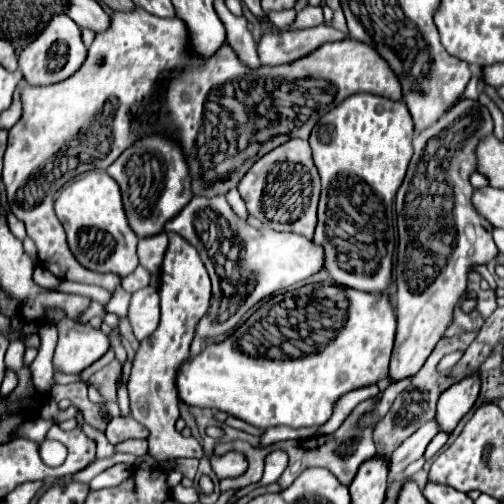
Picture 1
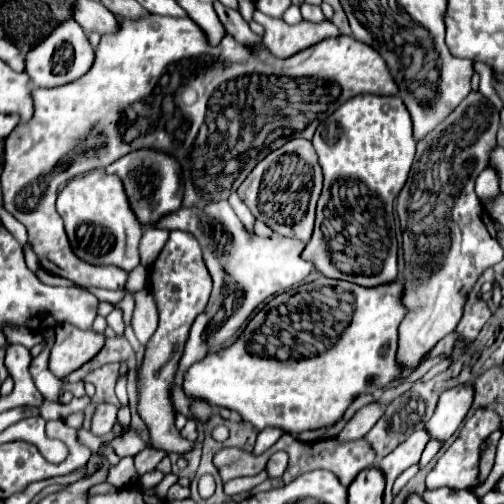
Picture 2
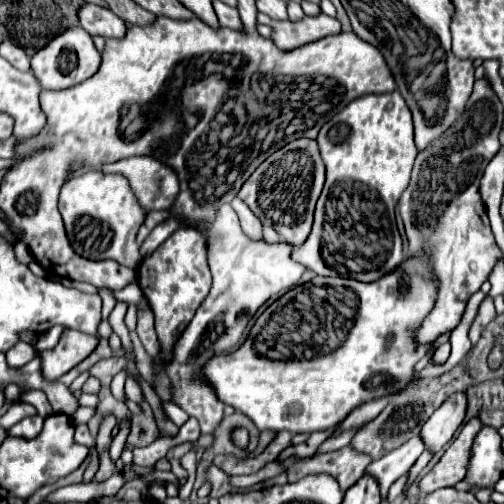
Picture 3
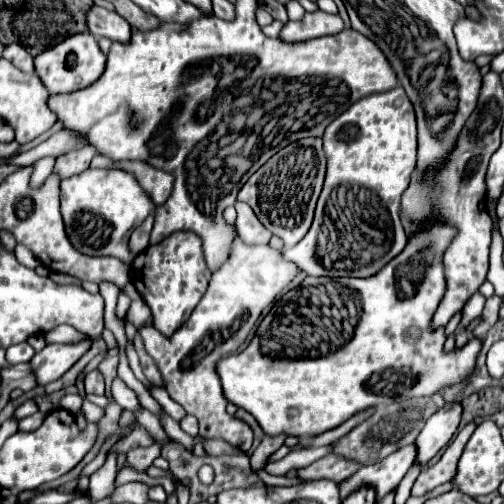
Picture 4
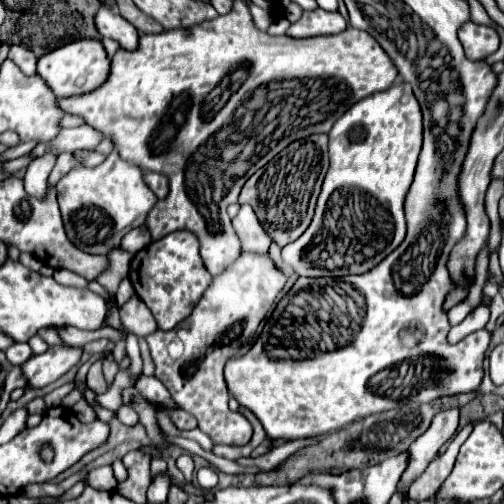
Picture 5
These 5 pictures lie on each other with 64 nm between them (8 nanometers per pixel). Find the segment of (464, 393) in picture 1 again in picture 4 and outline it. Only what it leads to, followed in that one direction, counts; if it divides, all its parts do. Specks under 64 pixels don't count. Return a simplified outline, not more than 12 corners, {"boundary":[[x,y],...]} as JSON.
{"boundary":[[460,404],[430,416],[416,438],[416,462],[426,466],[452,440]]}

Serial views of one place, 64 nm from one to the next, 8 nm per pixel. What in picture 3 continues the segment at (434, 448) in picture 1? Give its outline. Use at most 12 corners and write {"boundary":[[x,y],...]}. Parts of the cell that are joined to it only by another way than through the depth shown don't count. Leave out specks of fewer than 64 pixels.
{"boundary":[[424,450],[422,456],[408,472],[404,492],[412,486],[412,482],[418,478],[418,474],[424,470],[432,454]]}

